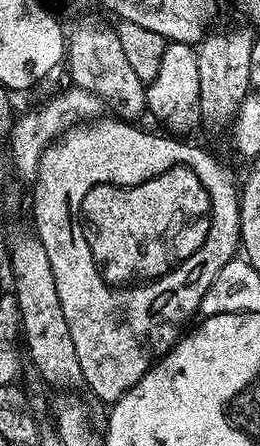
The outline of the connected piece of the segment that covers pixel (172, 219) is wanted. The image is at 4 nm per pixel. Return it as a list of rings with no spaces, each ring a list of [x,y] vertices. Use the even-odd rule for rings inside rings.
[[[107,116],[104,122],[100,120],[91,120],[86,124],[76,124],[69,130],[63,131],[50,146],[44,150],[43,155],[39,160],[39,169],[35,171],[33,175],[33,181],[35,181],[35,230],[34,233],[39,239],[39,243],[45,248],[45,256],[49,256],[49,268],[53,270],[53,280],[57,284],[57,297],[61,300],[61,312],[65,312],[65,324],[69,324],[69,336],[73,336],[73,348],[77,351],[77,364],[81,364],[81,372],[83,373],[83,382],[85,386],[88,386],[101,401],[107,402],[106,404],[114,404],[114,402],[121,396],[125,396],[125,392],[129,392],[133,389],[141,380],[141,376],[145,376],[145,372],[151,369],[157,361],[157,356],[170,355],[172,346],[179,341],[181,335],[184,333],[187,321],[191,317],[196,317],[199,305],[201,304],[201,296],[205,296],[205,288],[209,288],[209,284],[213,284],[213,276],[217,276],[217,272],[221,272],[221,268],[225,268],[225,264],[229,264],[231,258],[236,257],[237,251],[241,246],[241,239],[239,237],[239,196],[240,191],[233,183],[227,179],[225,171],[219,167],[218,162],[211,154],[206,154],[199,146],[190,146],[187,140],[180,140],[178,137],[171,136],[162,138],[159,134],[146,134],[143,130],[138,130],[138,125],[132,124],[127,120],[116,120],[114,117]],[[139,166],[143,170],[147,170],[151,166],[152,174],[151,178],[147,178],[144,182],[139,182],[136,186],[126,186],[123,183],[123,178],[127,182],[131,182],[135,178],[135,173],[138,172]]]

